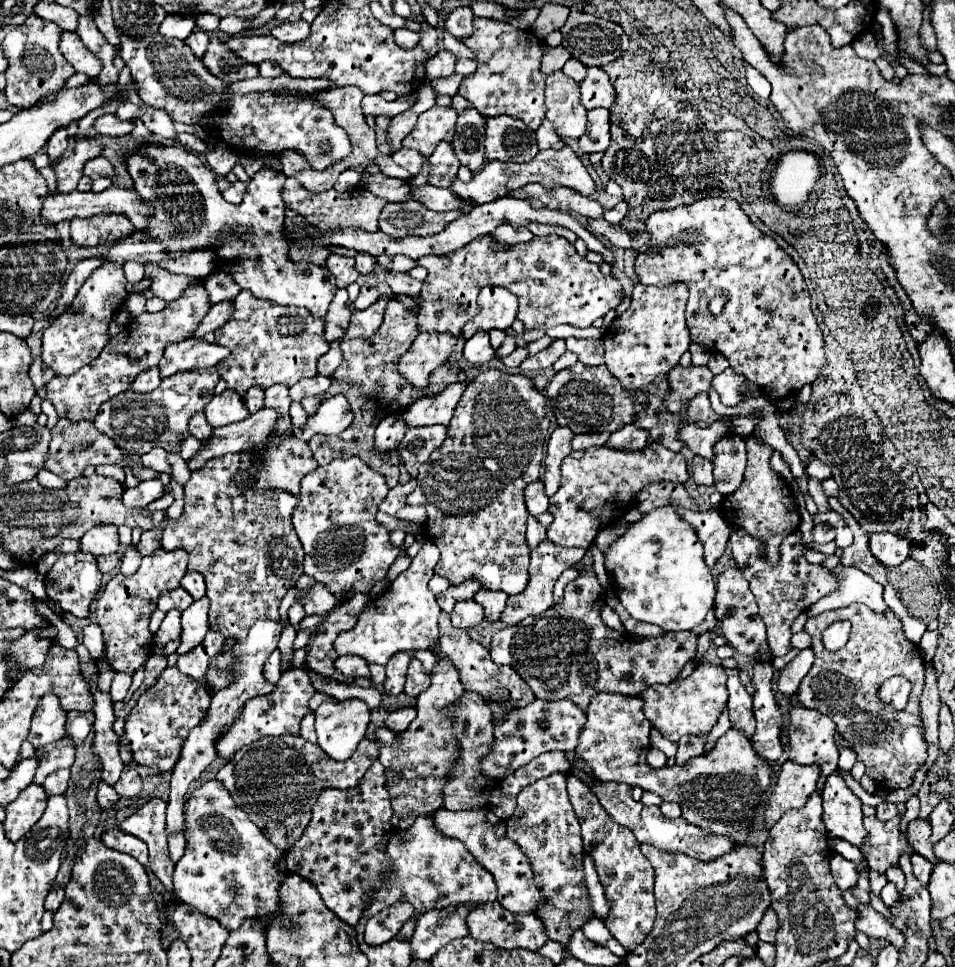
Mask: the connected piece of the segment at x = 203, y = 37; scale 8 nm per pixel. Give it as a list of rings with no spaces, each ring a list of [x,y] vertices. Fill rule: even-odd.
[[[194,30],[194,32],[186,38],[186,44],[192,48],[194,56],[202,58],[202,56],[204,56],[204,52],[206,52],[208,40],[210,40],[210,34],[208,34],[208,32],[204,32],[204,30]]]

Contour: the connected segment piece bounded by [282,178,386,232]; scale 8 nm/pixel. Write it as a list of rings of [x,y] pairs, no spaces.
[[[288,178],[284,182],[282,200],[286,202],[288,208],[296,210],[310,224],[324,224],[324,228],[328,228],[328,226],[340,228],[344,224],[356,224],[358,228],[364,228],[368,232],[378,230],[378,216],[380,216],[382,208],[386,206],[386,200],[380,200],[378,196],[370,196],[370,192],[364,192],[364,188],[352,188],[348,192],[328,190],[322,194],[314,194],[314,192],[308,192],[306,188],[300,188],[300,184],[296,184],[296,180],[288,180]]]

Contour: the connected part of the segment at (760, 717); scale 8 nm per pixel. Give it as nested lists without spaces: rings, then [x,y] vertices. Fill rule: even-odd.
[[[754,660],[752,664],[754,676],[752,682],[756,686],[754,694],[754,718],[756,718],[756,732],[750,738],[754,752],[764,762],[776,762],[782,756],[782,742],[780,742],[780,728],[782,728],[782,712],[774,700],[772,692],[772,676],[774,668],[770,660]]]

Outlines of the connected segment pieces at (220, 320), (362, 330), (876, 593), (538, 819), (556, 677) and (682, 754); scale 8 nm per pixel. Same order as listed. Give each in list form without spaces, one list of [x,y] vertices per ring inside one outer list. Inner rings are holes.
[[[228,300],[226,302],[220,302],[220,304],[214,304],[212,310],[208,312],[208,316],[200,322],[200,328],[196,330],[194,336],[200,336],[202,338],[204,334],[218,330],[220,326],[224,326],[232,318],[232,312],[234,312],[234,306]]]
[[[380,298],[376,304],[372,304],[368,310],[356,310],[352,314],[348,332],[344,338],[358,338],[358,336],[372,336],[372,332],[376,332],[376,328],[380,328],[380,320],[384,316],[384,308],[386,308],[388,300]]]
[[[838,564],[832,572],[838,580],[838,588],[832,594],[828,594],[828,596],[820,598],[818,602],[814,602],[806,610],[808,618],[818,616],[826,610],[846,608],[852,602],[864,602],[874,612],[884,612],[886,610],[886,604],[882,600],[882,584],[874,582],[870,576],[860,572],[858,568],[848,568],[844,564]]]
[[[552,774],[528,784],[528,788],[520,792],[518,806],[510,820],[506,820],[506,836],[518,844],[530,860],[536,888],[542,892],[544,900],[540,908],[536,908],[536,916],[542,920],[548,938],[560,942],[566,950],[572,934],[580,930],[586,920],[594,918],[594,912],[588,904],[588,890],[584,886],[580,824],[568,800],[564,774]]]
[[[587,550],[582,560],[572,566],[578,570],[578,578],[566,586],[562,604],[496,632],[490,646],[492,660],[516,668],[536,698],[570,698],[582,710],[598,692],[636,696],[652,684],[670,684],[682,672],[684,664],[696,656],[698,648],[698,636],[694,632],[668,632],[668,636],[644,638],[640,644],[632,644],[630,634],[610,630],[600,618],[604,598],[592,565],[593,559]]]
[[[684,736],[678,742],[678,752],[676,752],[676,764],[684,766],[690,758],[702,756],[704,754],[704,744],[706,736]]]

